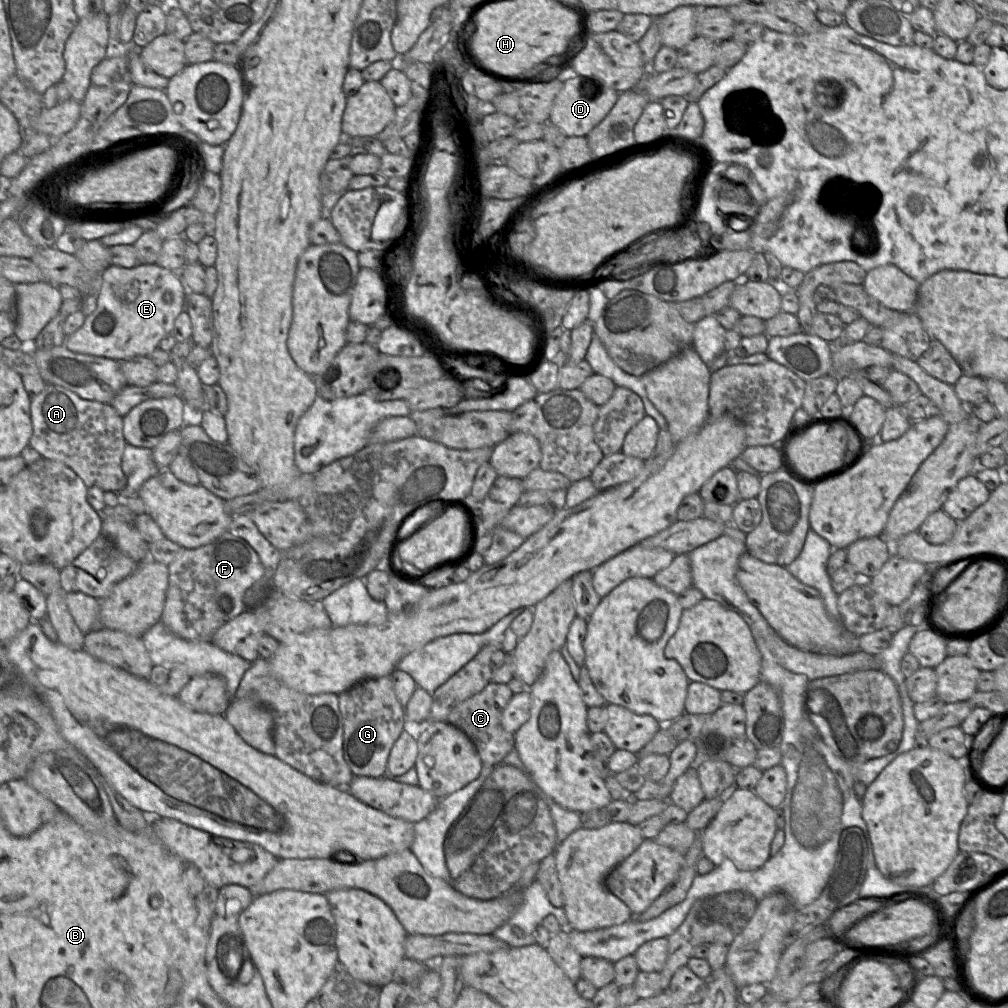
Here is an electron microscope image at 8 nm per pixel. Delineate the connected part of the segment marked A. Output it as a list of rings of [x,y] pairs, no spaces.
[[[47,385],[30,403],[33,434],[29,446],[42,457],[62,462],[71,468],[87,488],[98,487],[102,491],[119,492],[125,488],[127,477],[121,468],[126,441],[123,436],[123,417],[108,403],[86,400],[61,386]]]

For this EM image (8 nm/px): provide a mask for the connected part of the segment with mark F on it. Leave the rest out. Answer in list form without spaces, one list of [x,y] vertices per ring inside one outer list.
[[[230,530],[212,542],[195,549],[183,548],[167,566],[168,588],[160,621],[176,636],[198,642],[211,642],[217,629],[245,610],[243,596],[256,581],[265,577],[265,569],[255,550],[247,541]]]

